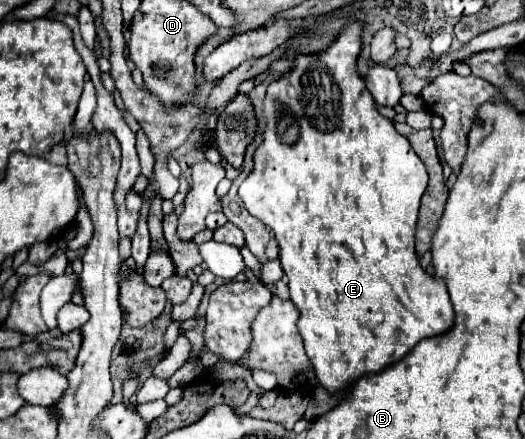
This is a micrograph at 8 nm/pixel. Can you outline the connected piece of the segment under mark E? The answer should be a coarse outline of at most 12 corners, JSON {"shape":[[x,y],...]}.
{"shape":[[362,21],[268,85],[240,185],[330,393],[454,323]]}

